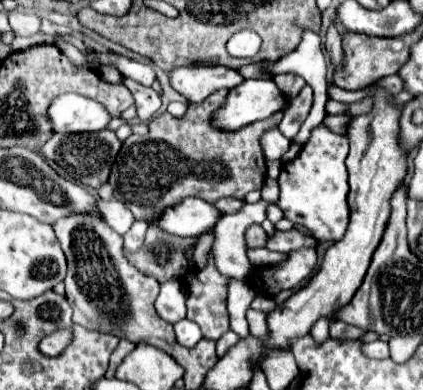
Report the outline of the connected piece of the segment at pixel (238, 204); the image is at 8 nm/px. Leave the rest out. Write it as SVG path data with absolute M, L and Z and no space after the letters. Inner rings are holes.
M223 198L215 203L215 207L217 207L217 209L219 209L219 211L221 211L223 215L226 215L236 213L242 208L244 204L244 200L235 198Z

